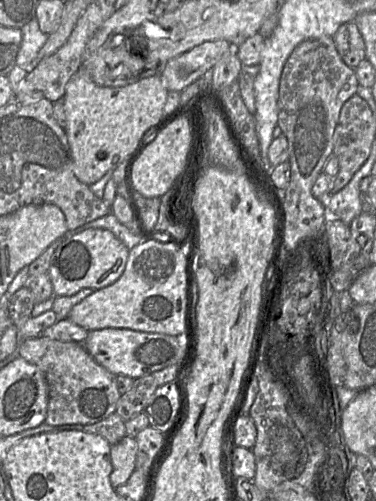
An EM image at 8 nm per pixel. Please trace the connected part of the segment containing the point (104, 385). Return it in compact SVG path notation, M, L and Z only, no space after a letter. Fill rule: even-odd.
M39 336L21 340L16 355L36 365L45 375L49 397L46 424L95 424L116 412L121 397L117 376L100 366L81 344Z

